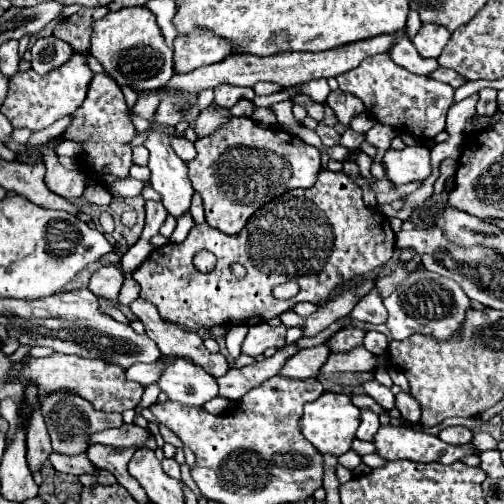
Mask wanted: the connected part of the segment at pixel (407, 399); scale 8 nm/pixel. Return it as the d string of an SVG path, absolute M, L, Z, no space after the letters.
M405 392L395 394L395 408L401 412L403 418L407 418L413 424L419 422L419 418L421 418L421 406L411 394L405 394Z

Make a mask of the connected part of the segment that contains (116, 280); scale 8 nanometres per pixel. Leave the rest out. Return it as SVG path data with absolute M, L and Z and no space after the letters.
M103 266L103 268L95 270L91 276L91 282L89 282L89 290L95 296L113 302L117 308L121 306L121 302L119 302L121 286L123 286L123 272L115 266Z

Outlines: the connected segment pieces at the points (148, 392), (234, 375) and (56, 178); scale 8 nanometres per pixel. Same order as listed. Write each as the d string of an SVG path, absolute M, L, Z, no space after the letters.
M151 384L145 387L144 394L138 406L135 408L136 416L140 415L140 411L143 408L150 407L153 403L157 401L158 395L161 390L156 384Z
M287 344L287 346L279 348L271 358L263 358L259 362L243 366L243 368L229 368L223 376L217 378L219 396L239 400L245 392L249 392L251 388L259 386L261 382L265 382L267 378L277 374L283 368L285 360L291 358L295 352L299 352L297 344Z
M49 148L45 154L45 166L47 166L47 174L45 174L45 182L49 186L51 192L63 196L63 198L79 198L83 196L83 190L87 186L87 176L79 170L67 170L57 162L57 156L53 154L53 150Z

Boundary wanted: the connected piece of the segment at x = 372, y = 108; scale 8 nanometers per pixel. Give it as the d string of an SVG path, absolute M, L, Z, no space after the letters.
M389 54L369 56L357 68L345 72L343 76L337 76L337 82L343 92L361 98L367 112L375 116L377 122L389 124L397 132L407 132L421 140L431 140L445 130L445 114L453 104L451 86L399 68L389 58Z

